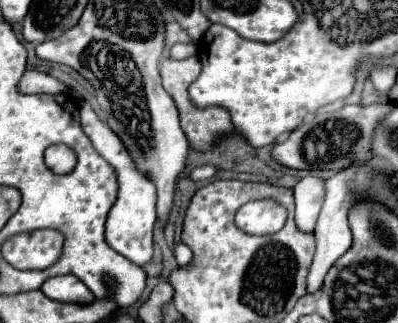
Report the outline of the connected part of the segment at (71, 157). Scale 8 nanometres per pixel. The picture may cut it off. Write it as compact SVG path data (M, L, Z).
M51 146L45 152L45 162L49 162L55 174L67 174L75 168L77 156L69 146Z

